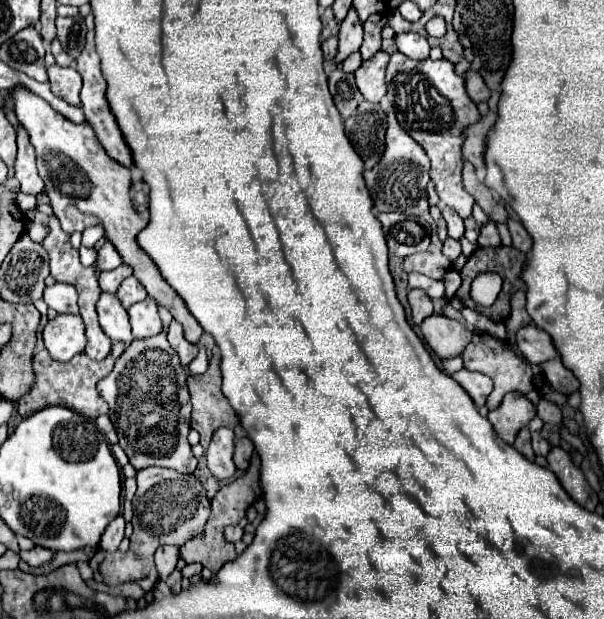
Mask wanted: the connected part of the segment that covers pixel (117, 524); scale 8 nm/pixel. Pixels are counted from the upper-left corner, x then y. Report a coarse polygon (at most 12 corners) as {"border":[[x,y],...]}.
{"border":[[125,520],[115,522],[101,536],[99,548],[117,552]]}

